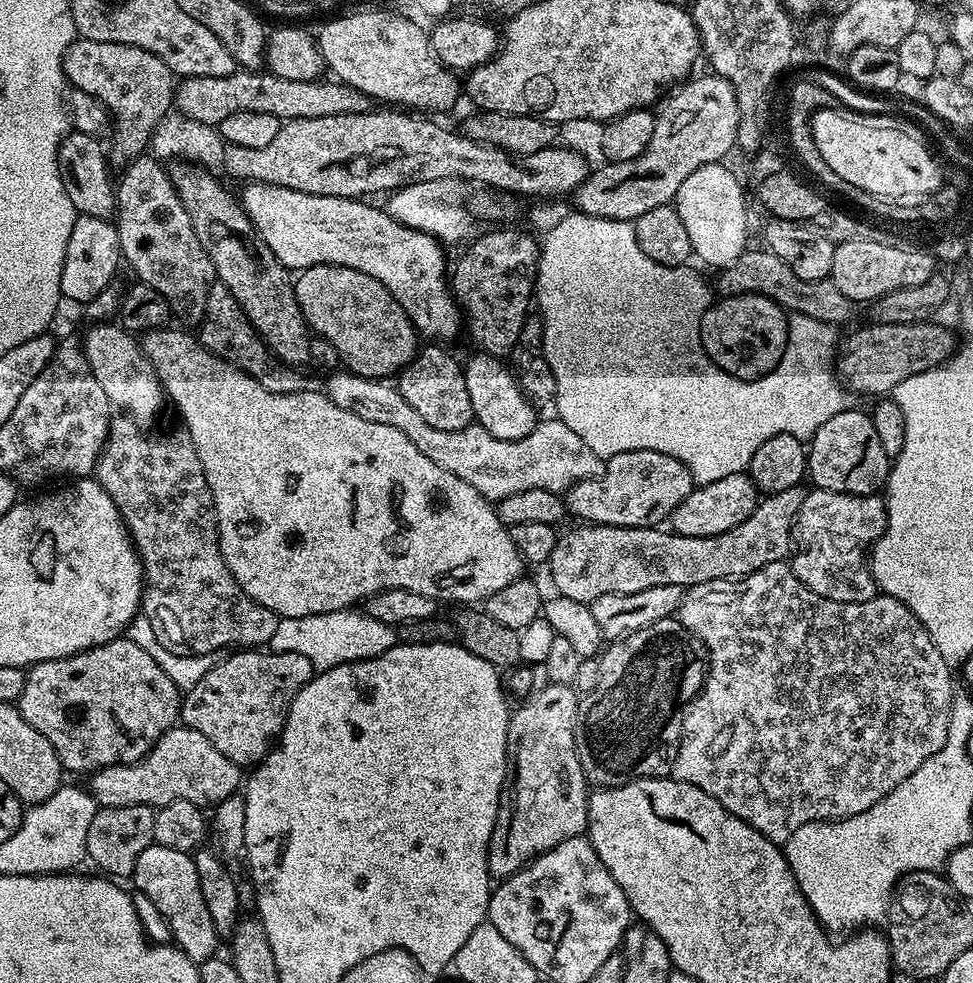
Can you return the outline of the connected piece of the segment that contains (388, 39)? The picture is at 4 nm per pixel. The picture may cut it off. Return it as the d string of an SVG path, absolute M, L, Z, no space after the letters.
M381 10L382 12L352 12L349 16L342 16L343 14L337 15L335 18L337 20L332 20L329 24L324 24L320 28L320 36L318 32L318 43L320 46L320 53L322 54L322 58L324 59L327 71L331 73L333 77L339 83L349 84L350 86L354 86L354 90L358 90L362 94L366 94L373 101L376 100L385 100L385 105L388 106L399 106L404 110L415 110L420 114L436 114L432 112L444 112L447 108L452 108L456 104L456 99L459 96L462 96L462 84L458 81L457 73L453 72L451 68L445 68L443 64L441 64L440 60L436 55L432 53L432 42L427 31L424 32L419 28L418 25L415 24L417 21L415 19L407 20L404 16L399 16L401 13L396 10Z

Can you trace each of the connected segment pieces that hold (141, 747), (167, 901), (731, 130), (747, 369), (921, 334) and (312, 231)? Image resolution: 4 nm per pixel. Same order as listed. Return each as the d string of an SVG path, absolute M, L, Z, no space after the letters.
M117 638L97 648L63 656L60 660L43 660L27 669L26 686L18 701L20 713L38 734L50 741L56 757L67 771L69 768L72 772L91 774L97 768L134 764L177 723L182 703L181 689L170 682L162 666L142 650L139 642L124 639Z
M154 842L142 850L142 854L138 854L135 880L141 894L164 915L164 920L176 939L173 940L175 947L191 958L193 964L199 966L211 956L217 955L218 933L210 918L210 910L206 910L206 898L202 898L195 859L189 853Z
M715 74L707 75L681 83L673 91L677 92L668 101L665 99L659 105L654 122L654 138L650 138L646 150L637 160L607 161L602 164L602 167L598 169L595 167L589 173L589 176L572 194L575 204L573 207L577 211L592 217L634 222L642 214L654 210L654 207L671 203L675 199L678 187L682 186L682 182L690 174L694 174L698 167L721 163L725 159L724 155L736 148L740 111L738 98L734 94L734 86L730 86L726 78Z
M747 292L745 296L717 299L698 321L698 331L706 354L726 374L754 380L773 369L772 348L783 350L787 346L788 319L784 309L769 296Z
M937 322L923 324L877 324L844 336L838 348L835 370L853 393L880 398L891 393L898 382L944 364L954 351L954 332Z
M251 182L245 183L243 185L244 188L244 193L239 193L238 199L241 204L244 206L244 212L247 214L247 216L250 218L250 222L252 223L253 226L256 228L257 234L260 235L262 238L262 242L266 242L266 246L270 246L270 250L274 254L274 258L278 258L278 262L282 262L282 266L286 269L289 270L303 270L305 268L313 268L314 266L318 266L319 264L333 264L334 266L342 266L343 268L353 268L354 270L358 270L362 274L370 274L375 278L378 282L382 282L382 286L386 286L386 290L390 290L390 294L394 294L394 298L398 302L398 306L402 306L402 310L406 310L406 314L410 318L410 322L413 324L413 326L416 327L417 333L421 337L424 336L433 336L434 339L433 341L436 342L448 342L444 340L452 340L455 338L456 335L459 334L461 335L462 332L462 313L450 291L450 284L449 281L446 279L446 268L444 272L444 252L446 252L445 245L441 244L439 240L436 239L436 237L431 236L430 234L426 234L425 232L419 232L418 229L416 228L411 228L410 226L406 226L402 222L398 222L395 220L394 217L390 215L387 210L385 210L383 207L380 208L375 208L374 205L368 204L372 202L365 202L363 199L360 198L353 198L350 196L319 196L318 194L306 194L305 192L295 192L294 190L290 190L289 188L283 188L282 186L270 186L269 184L254 184Z

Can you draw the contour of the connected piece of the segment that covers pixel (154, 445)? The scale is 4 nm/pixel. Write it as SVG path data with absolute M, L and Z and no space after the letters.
M120 414L113 415L104 449L96 459L94 469L95 480L106 490L106 494L110 494L114 506L118 506L144 570L143 619L154 626L158 642L179 656L207 656L216 654L219 648L252 650L267 645L281 617L250 599L226 566L224 555L220 552L212 491L206 482L202 462L198 462L198 450L194 450L190 434L177 430L169 436L147 436L144 432L147 431L134 421Z

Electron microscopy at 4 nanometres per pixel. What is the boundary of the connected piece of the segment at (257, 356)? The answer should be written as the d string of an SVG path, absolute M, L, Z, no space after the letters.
M213 282L210 286L210 294L206 298L204 318L198 325L198 339L215 356L228 360L236 368L250 374L258 382L262 382L262 386L266 386L266 390L274 390L274 394L303 392L309 387L308 380L300 373L303 371L299 367L283 364L265 346L264 339L256 333L254 326L238 306L234 294L230 294L230 290L226 290L226 286L222 283Z

